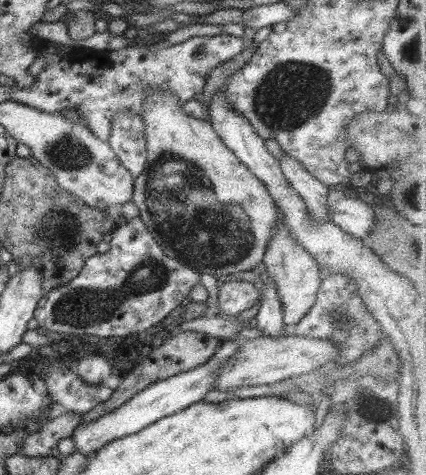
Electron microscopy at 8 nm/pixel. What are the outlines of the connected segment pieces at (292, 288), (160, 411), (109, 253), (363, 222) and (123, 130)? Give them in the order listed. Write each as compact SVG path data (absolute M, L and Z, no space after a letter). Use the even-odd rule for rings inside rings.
M277 210L277 218L273 222L273 234L269 238L269 244L265 246L265 252L262 258L262 265L269 280L277 288L279 302L283 306L284 325L293 326L304 318L306 310L316 301L317 289L320 287L320 270L317 262L307 250L301 248L291 236L289 230L283 224L283 214Z
M225 341L214 352L214 356L208 362L193 368L169 376L169 378L149 384L130 400L121 404L118 408L105 412L96 420L91 420L89 423L81 423L77 425L72 432L73 444L75 444L75 452L83 454L83 457L91 455L96 450L99 450L105 443L111 442L113 439L123 438L129 434L135 434L141 428L145 428L148 424L153 424L161 418L173 415L175 412L184 410L187 406L201 402L203 395L215 389L214 377L218 372L218 368L222 368L225 362L234 354L237 349L237 342Z
M133 217L110 232L109 250L86 257L81 270L69 282L49 290L39 299L33 318L38 328L63 335L93 335L99 338L123 337L141 332L163 320L199 282L199 273L169 258L146 230L141 218Z
M328 191L327 212L329 212L329 221L357 239L365 237L375 223L373 205L354 196L345 197L341 191Z
M121 112L111 118L107 143L117 160L137 178L146 166L144 122L137 114Z

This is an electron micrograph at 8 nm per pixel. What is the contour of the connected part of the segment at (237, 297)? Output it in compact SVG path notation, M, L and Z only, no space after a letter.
M225 280L217 282L217 310L221 314L237 316L251 308L259 296L253 282Z

